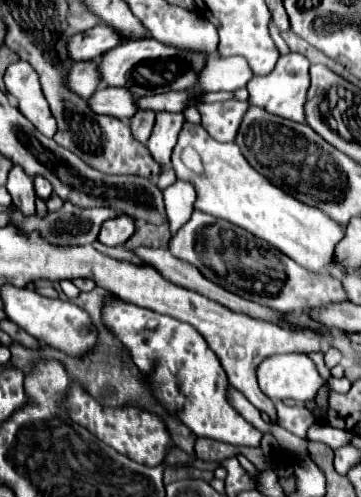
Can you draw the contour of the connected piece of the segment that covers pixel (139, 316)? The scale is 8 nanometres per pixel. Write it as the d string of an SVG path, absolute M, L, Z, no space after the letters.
M109 299L105 309L103 309L103 319L107 323L107 327L127 345L127 349L131 351L131 357L135 361L135 365L139 367L141 373L149 373L153 363L157 359L163 359L167 361L173 369L175 369L175 375L181 383L181 389L183 389L183 395L187 397L183 401L183 409L179 413L179 419L197 435L197 437L211 437L211 439L217 439L217 441L223 441L223 443L231 443L231 445L237 445L237 447L259 447L259 441L261 441L261 431L257 431L251 423L247 423L229 403L227 403L227 375L217 359L217 355L211 351L211 347L207 345L207 341L201 337L201 333L197 329L193 329L191 325L187 323L181 323L173 317L165 317L165 315L159 315L151 309L143 309L143 307L137 307L137 305L131 305L131 303L125 303L121 299Z

